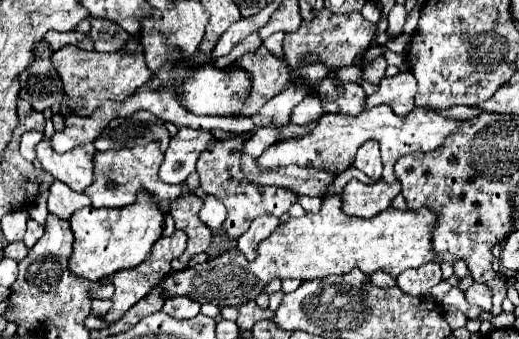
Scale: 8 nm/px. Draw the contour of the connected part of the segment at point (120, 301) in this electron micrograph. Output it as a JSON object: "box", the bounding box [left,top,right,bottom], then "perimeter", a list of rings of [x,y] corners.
{"box":[105,231,187,323],"perimeter":[[[175,231],[171,237],[161,237],[161,239],[157,241],[157,245],[153,247],[151,257],[149,257],[143,265],[139,265],[137,269],[131,269],[129,273],[115,273],[111,279],[115,288],[113,297],[111,297],[113,307],[111,307],[109,313],[105,315],[105,321],[107,321],[107,323],[113,323],[113,321],[121,319],[125,311],[129,311],[129,309],[131,309],[139,299],[143,299],[163,277],[167,277],[167,275],[171,273],[171,261],[177,259],[177,257],[181,257],[181,253],[185,251],[185,247],[187,247],[187,237],[185,237],[185,233]]]}

